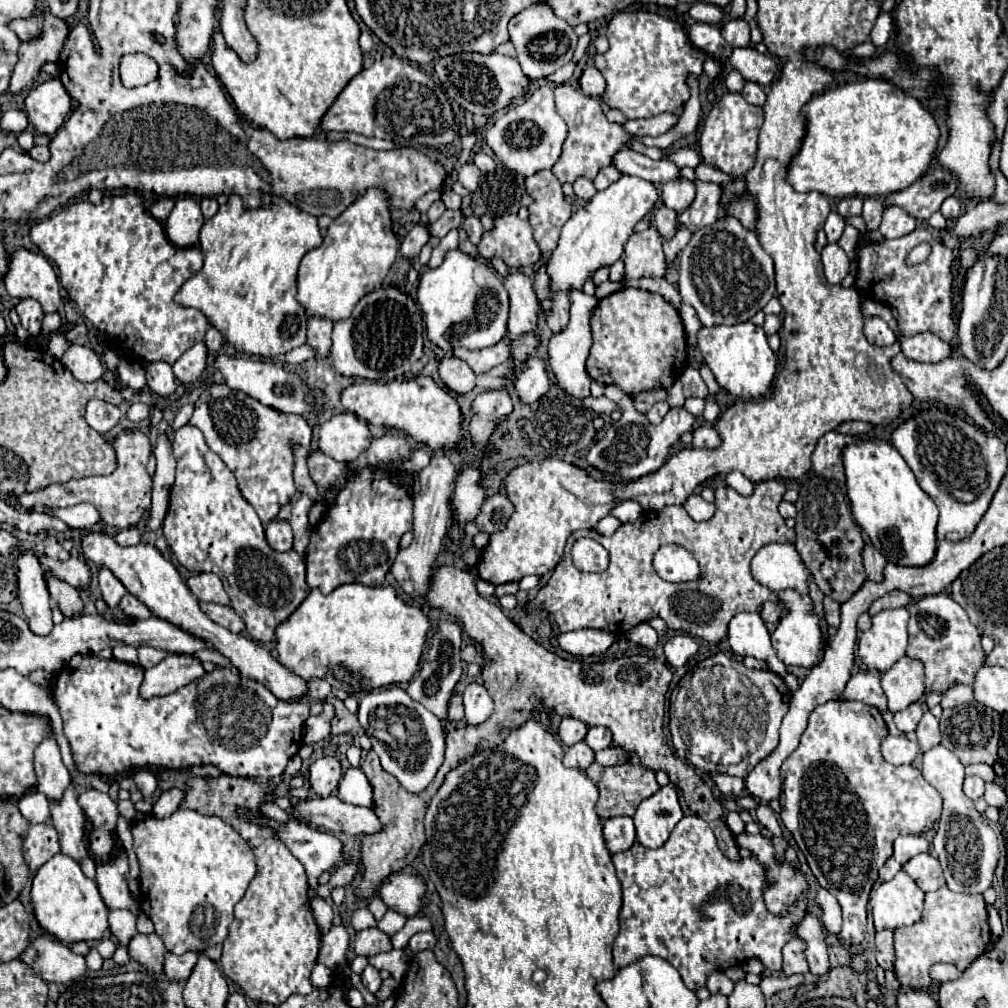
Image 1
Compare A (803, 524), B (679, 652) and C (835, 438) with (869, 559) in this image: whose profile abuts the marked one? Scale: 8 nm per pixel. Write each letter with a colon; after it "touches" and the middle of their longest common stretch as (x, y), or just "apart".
A: touches (862, 561)
B: apart
C: apart

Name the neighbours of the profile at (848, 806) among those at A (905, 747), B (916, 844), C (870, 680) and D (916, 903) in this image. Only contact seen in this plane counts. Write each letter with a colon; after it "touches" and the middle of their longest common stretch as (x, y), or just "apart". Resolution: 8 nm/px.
A: touches (888, 761)
B: touches (903, 835)
C: touches (863, 702)
D: touches (869, 900)

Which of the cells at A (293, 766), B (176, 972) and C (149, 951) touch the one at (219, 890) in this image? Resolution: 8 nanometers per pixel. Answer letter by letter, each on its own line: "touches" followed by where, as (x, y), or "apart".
A: apart
B: touches (182, 953)
C: touches (162, 940)

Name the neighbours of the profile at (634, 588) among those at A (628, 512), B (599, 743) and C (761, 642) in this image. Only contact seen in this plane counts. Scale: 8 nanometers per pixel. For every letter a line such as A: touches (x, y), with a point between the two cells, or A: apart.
A: touches (632, 520)
B: apart
C: touches (732, 618)

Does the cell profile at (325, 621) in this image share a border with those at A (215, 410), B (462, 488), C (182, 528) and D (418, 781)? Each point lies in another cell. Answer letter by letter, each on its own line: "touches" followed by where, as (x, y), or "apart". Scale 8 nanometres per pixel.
A: apart
B: apart
C: touches (289, 615)
D: touches (382, 686)

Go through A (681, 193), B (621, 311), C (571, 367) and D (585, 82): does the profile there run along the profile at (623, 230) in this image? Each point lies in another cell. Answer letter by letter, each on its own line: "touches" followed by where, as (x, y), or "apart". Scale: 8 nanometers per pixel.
A: touches (659, 193)
B: apart
C: touches (574, 287)
D: apart

